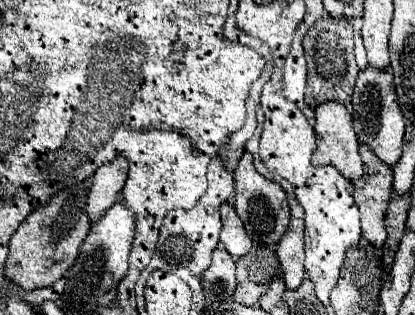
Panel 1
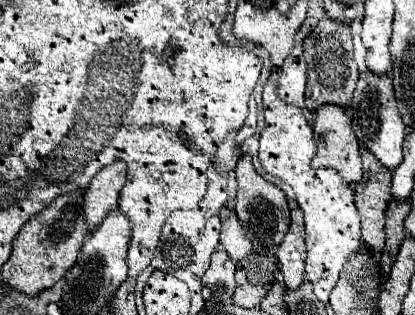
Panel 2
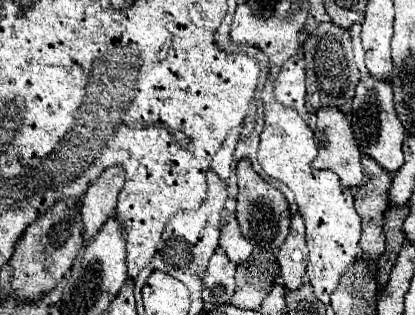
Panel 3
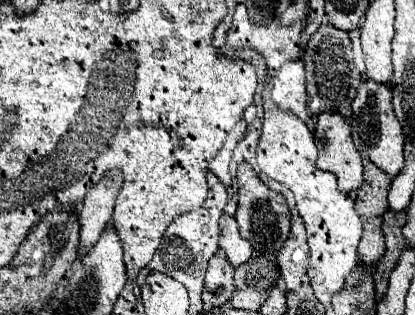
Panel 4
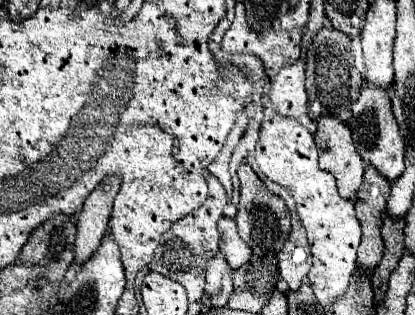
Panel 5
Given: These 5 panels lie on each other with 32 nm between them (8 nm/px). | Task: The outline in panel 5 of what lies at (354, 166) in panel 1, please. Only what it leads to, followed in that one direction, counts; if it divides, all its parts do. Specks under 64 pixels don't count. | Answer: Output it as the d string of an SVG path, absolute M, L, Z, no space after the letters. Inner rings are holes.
M320 116L314 138L320 154L318 166L334 174L338 192L350 198L360 188L364 174L364 162L354 148L350 128L336 116Z

